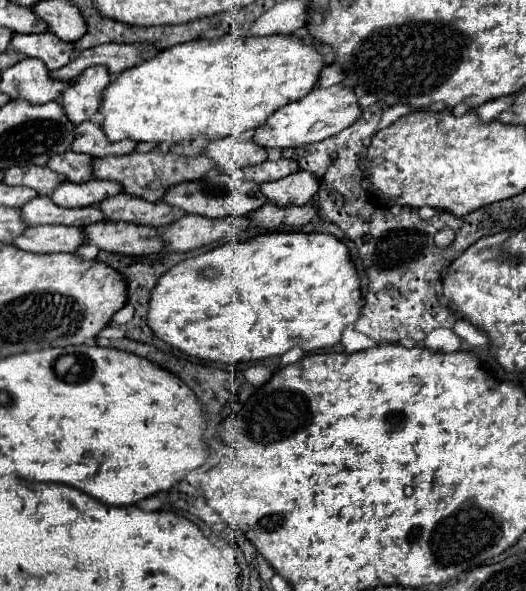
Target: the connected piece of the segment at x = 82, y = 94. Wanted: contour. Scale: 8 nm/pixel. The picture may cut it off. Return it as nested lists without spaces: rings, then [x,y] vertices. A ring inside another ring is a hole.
[[[90,66],[82,72],[82,76],[70,82],[70,86],[60,94],[58,102],[72,124],[80,124],[96,116],[102,90],[108,82],[110,74],[102,66]]]

